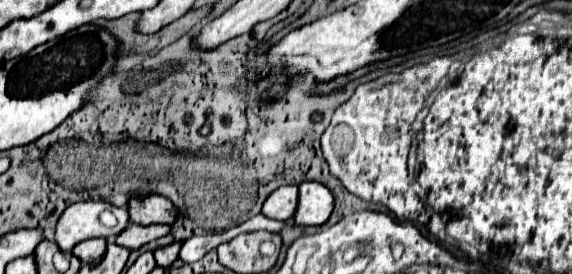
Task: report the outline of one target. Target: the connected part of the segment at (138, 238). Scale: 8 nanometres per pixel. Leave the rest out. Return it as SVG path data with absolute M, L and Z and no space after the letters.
M129 224L117 238L115 238L115 244L119 246L125 246L125 248L141 248L143 244L151 242L151 240L157 240L161 236L165 236L169 232L169 226L165 224L151 224L147 228L143 228L141 224Z

